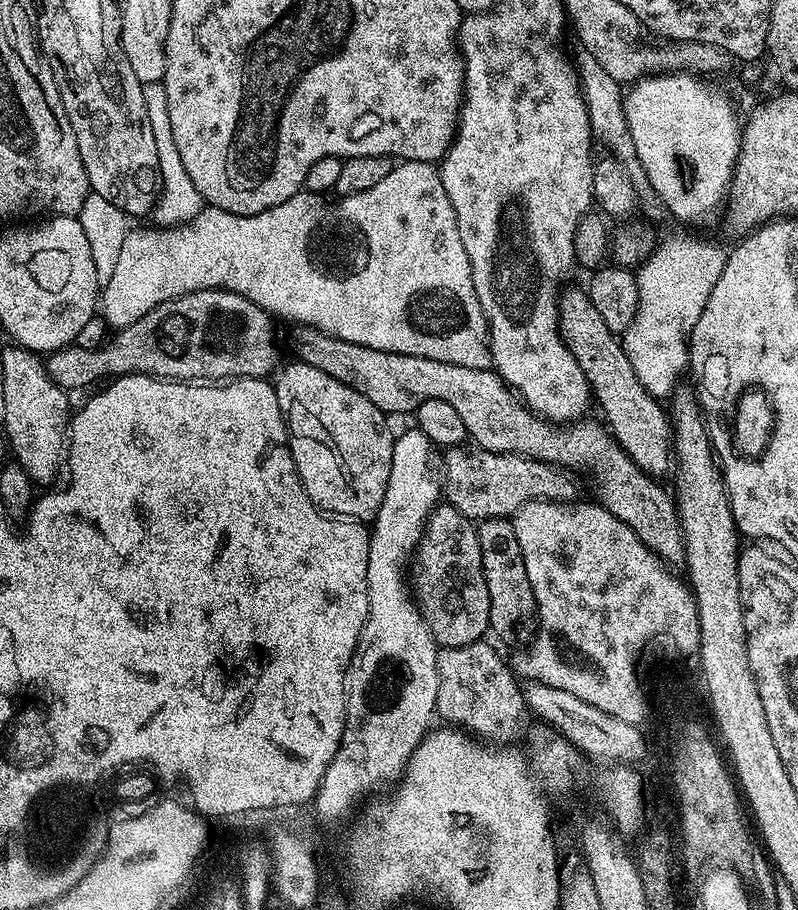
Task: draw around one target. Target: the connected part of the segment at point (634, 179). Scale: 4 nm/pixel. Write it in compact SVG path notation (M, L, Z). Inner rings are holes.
M579 49L577 53L577 56L574 56L574 63L580 80L580 89L584 95L584 101L587 102L587 114L590 118L593 135L598 137L599 141L601 138L603 144L611 151L609 153L619 160L627 170L632 188L636 192L637 203L640 205L641 211L644 210L649 217L646 218L651 223L660 224L666 220L666 209L650 184L649 176L637 157L637 148L630 137L629 124L626 122L623 87L603 69L590 52Z

